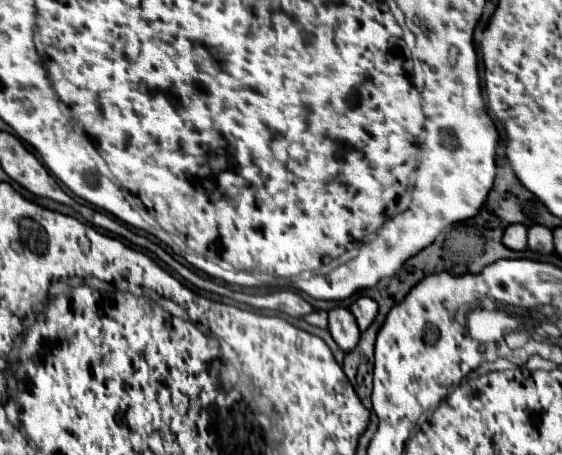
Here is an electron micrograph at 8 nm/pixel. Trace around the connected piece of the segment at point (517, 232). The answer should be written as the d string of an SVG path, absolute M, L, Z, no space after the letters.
M521 223L509 225L505 229L503 243L505 243L505 247L509 247L513 251L523 251L527 247L527 227L521 225Z

